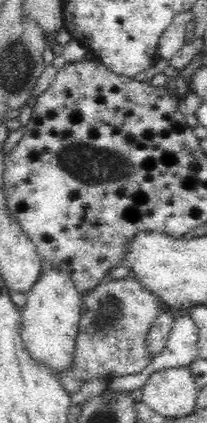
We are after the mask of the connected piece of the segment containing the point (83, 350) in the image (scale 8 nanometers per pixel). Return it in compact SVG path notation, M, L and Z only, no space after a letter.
M131 277L122 280L102 280L98 286L83 293L76 342L74 342L74 354L72 354L70 364L65 369L62 369L59 374L64 389L72 394L84 382L88 382L92 378L108 378L108 382L110 382L116 376L142 372L157 357L157 354L153 354L149 350L147 339L152 323L158 318L161 309L161 302L157 296L153 292L144 289Z

